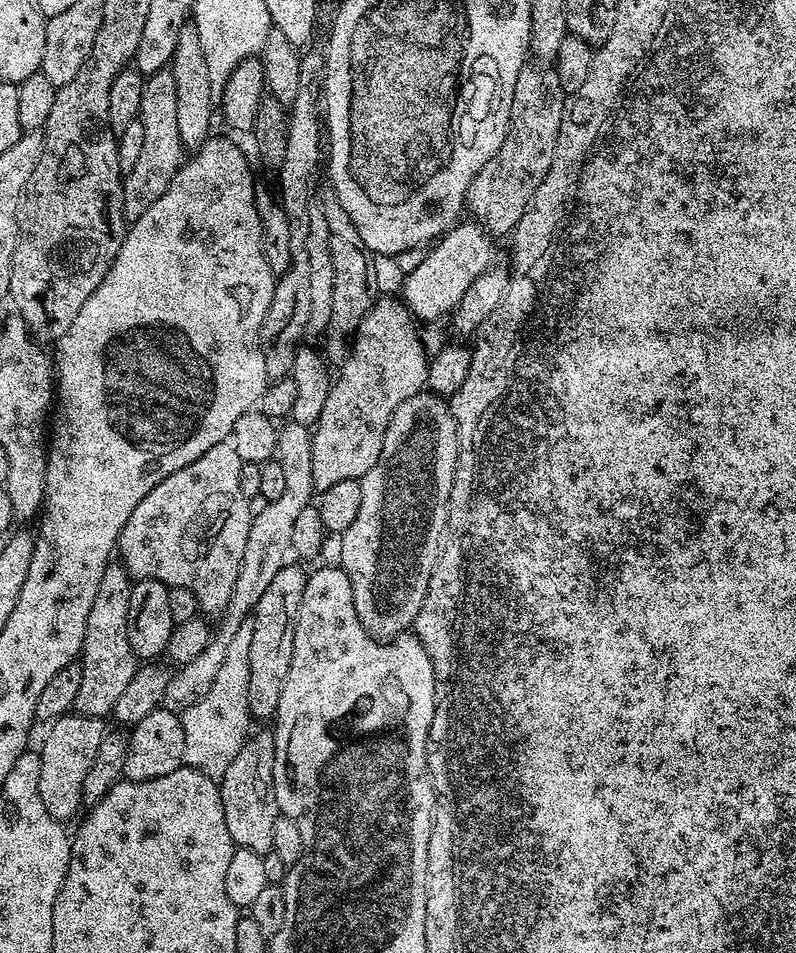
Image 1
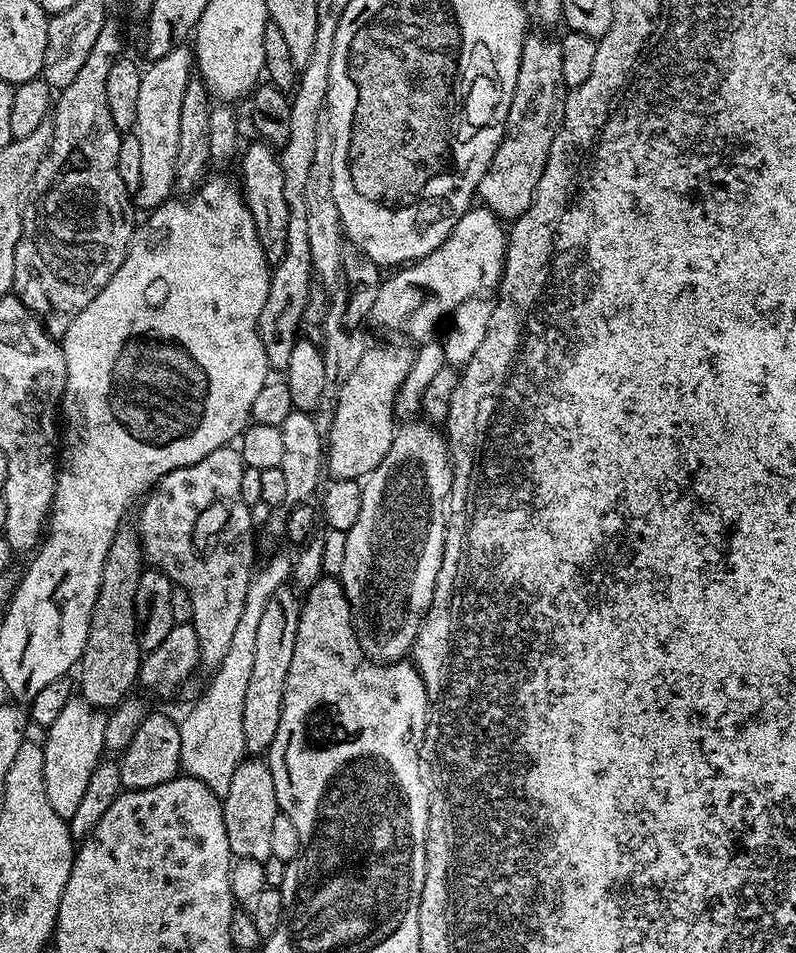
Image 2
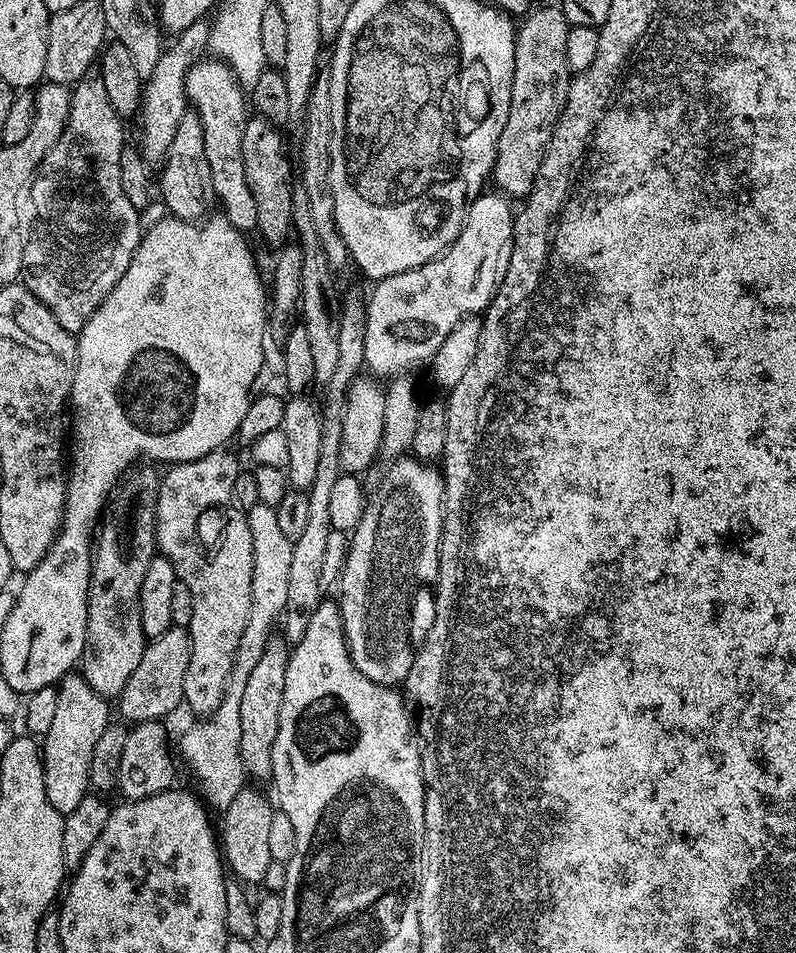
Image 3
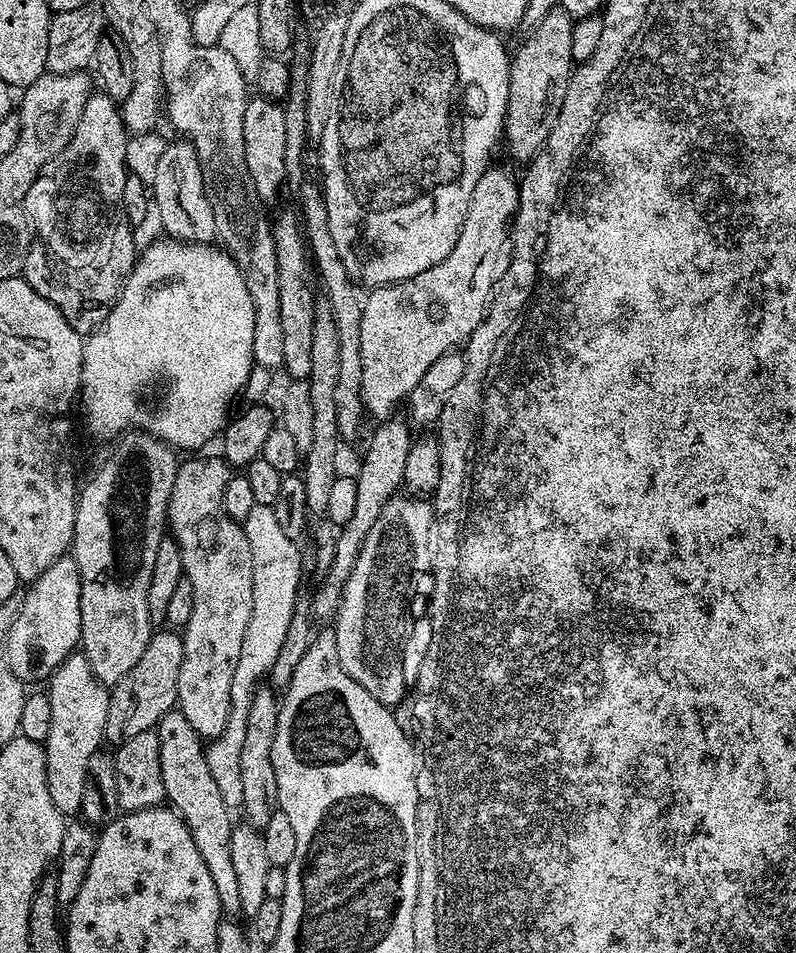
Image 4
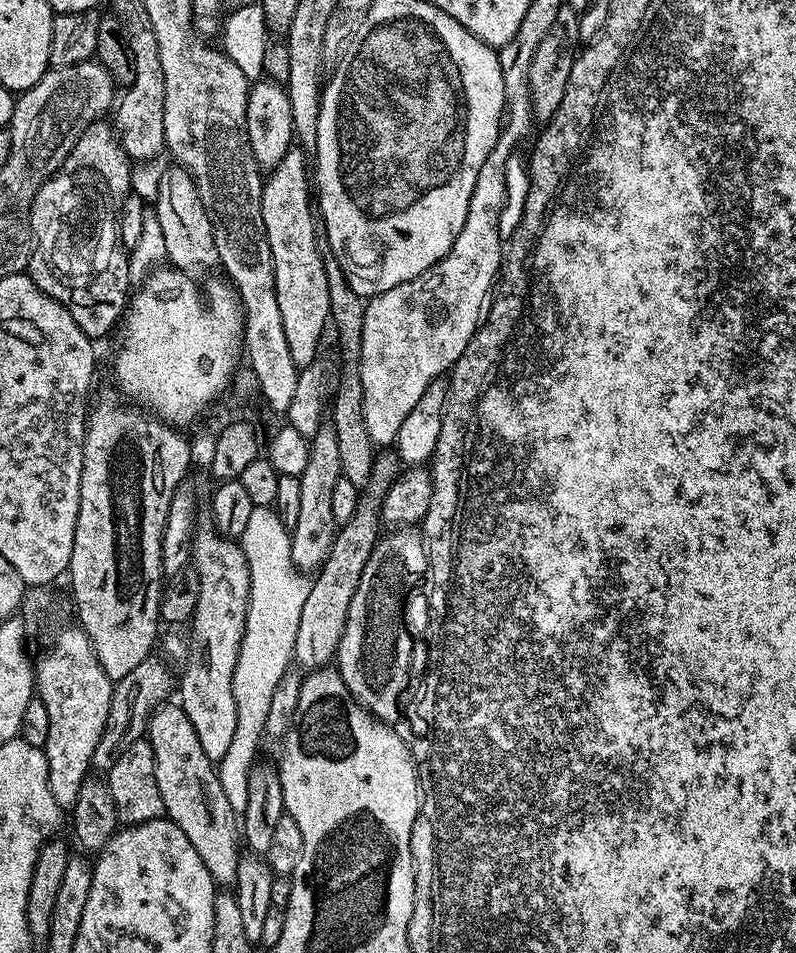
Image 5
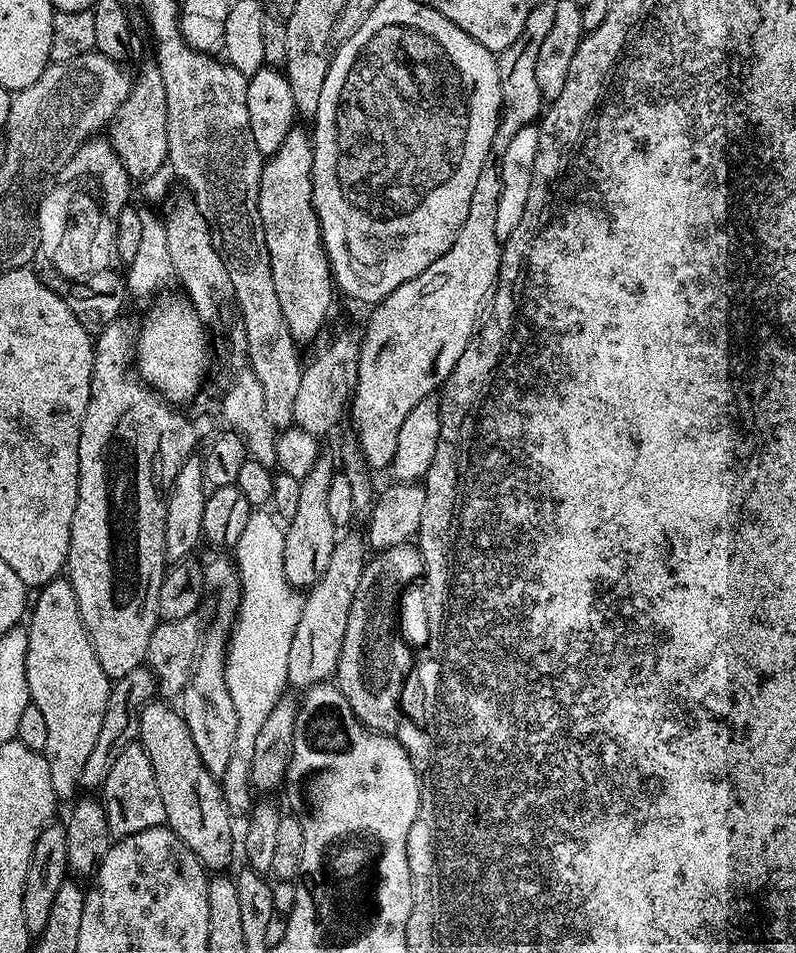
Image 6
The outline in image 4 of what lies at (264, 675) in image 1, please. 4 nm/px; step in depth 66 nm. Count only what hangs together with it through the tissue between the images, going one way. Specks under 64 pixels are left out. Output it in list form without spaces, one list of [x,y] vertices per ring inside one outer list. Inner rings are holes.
[[[270,686],[257,687],[250,702],[250,714],[246,718],[246,742],[242,746],[242,810],[245,811],[247,823],[254,828],[263,830],[273,814],[278,810],[278,778],[274,778],[274,762],[272,751],[274,750],[274,734],[278,730],[278,718],[280,717],[280,702],[275,689]]]

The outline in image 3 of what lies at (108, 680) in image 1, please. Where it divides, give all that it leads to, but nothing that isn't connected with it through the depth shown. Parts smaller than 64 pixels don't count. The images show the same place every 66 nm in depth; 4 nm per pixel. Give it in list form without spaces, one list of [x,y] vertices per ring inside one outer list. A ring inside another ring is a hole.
[[[144,462],[124,473],[112,489],[106,511],[94,536],[82,675],[85,682],[105,698],[119,697],[126,682],[137,669],[146,645],[142,614],[138,610],[138,594],[146,566],[150,566],[152,557],[158,552],[156,492],[161,481],[158,472],[156,476],[151,467],[155,468],[151,463]]]

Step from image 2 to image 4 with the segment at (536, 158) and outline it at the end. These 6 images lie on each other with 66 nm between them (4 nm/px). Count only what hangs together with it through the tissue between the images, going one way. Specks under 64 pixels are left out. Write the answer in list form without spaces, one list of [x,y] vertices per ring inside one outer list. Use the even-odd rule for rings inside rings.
[[[555,6],[549,13],[546,14],[541,21],[538,21],[535,25],[530,28],[528,37],[520,44],[520,49],[514,52],[511,57],[508,66],[508,113],[504,116],[504,130],[502,133],[502,144],[503,147],[508,147],[508,152],[516,160],[524,160],[523,162],[531,162],[533,158],[538,155],[540,149],[543,148],[544,143],[550,138],[550,130],[554,130],[554,122],[558,122],[558,114],[562,110],[562,102],[566,102],[566,90],[568,89],[568,83],[572,77],[574,71],[574,61],[570,54],[570,34],[572,33],[572,25],[574,21],[571,16],[566,14],[566,10],[559,6]]]

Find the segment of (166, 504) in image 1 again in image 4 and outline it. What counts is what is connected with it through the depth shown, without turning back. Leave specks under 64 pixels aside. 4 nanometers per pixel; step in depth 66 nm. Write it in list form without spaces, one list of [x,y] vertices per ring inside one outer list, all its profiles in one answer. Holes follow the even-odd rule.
[[[200,456],[197,460],[186,461],[185,464],[183,461],[177,467],[174,486],[168,499],[166,521],[171,539],[175,540],[182,554],[184,579],[190,582],[194,590],[196,607],[194,622],[182,632],[184,657],[179,671],[176,703],[186,722],[190,722],[197,734],[208,742],[215,740],[218,734],[222,734],[222,730],[226,730],[226,722],[230,718],[230,686],[234,682],[238,658],[242,655],[242,638],[246,638],[246,626],[250,626],[250,610],[254,602],[250,542],[246,542],[241,521],[232,520],[230,514],[226,514],[223,502],[230,465],[227,460],[216,456]]]

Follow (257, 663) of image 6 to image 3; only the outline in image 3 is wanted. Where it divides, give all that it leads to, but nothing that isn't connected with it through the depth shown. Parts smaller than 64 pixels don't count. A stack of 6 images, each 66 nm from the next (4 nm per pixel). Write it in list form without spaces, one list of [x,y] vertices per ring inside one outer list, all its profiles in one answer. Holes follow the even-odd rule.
[[[256,504],[247,509],[248,525],[252,535],[252,553],[254,554],[254,570],[252,571],[252,605],[250,618],[246,618],[246,630],[242,630],[242,638],[238,641],[238,654],[224,691],[218,710],[211,716],[197,719],[184,732],[184,738],[178,744],[178,752],[184,755],[188,768],[204,783],[203,797],[213,809],[222,810],[238,798],[240,791],[246,786],[246,773],[242,766],[242,754],[238,745],[242,739],[242,694],[248,677],[253,673],[258,660],[270,640],[273,639],[272,627],[277,627],[286,606],[286,585],[290,579],[290,554],[294,541],[286,538],[278,527],[278,514],[275,508],[265,504]]]

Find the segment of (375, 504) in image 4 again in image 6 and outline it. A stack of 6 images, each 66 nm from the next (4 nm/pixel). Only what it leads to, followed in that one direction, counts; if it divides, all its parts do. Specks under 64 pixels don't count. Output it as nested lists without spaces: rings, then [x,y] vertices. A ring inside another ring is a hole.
[[[345,531],[337,539],[326,570],[303,597],[298,630],[294,630],[294,642],[290,642],[288,683],[293,689],[307,690],[316,684],[331,681],[336,675],[336,669],[340,667],[346,622],[350,622],[350,606],[354,606],[354,593],[358,591],[358,582],[362,582],[364,567],[370,559],[367,539],[361,533],[359,536],[352,531]]]

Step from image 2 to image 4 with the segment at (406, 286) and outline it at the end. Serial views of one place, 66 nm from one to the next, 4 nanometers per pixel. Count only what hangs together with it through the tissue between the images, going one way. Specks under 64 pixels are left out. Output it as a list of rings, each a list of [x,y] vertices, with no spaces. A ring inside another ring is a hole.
[[[490,166],[478,178],[478,186],[474,186],[474,194],[470,194],[470,206],[466,210],[466,218],[462,230],[458,234],[458,242],[454,242],[454,250],[442,262],[430,266],[430,270],[422,270],[422,274],[414,274],[414,278],[400,280],[396,284],[385,284],[371,289],[372,292],[363,297],[361,310],[361,360],[362,386],[361,398],[369,417],[376,416],[377,421],[387,420],[399,404],[407,401],[408,395],[422,382],[422,374],[438,362],[447,352],[463,345],[474,329],[484,320],[484,313],[494,292],[498,280],[498,269],[502,264],[500,251],[505,251],[506,241],[510,236],[510,223],[516,215],[516,207],[520,205],[520,190],[517,181],[504,168]]]

